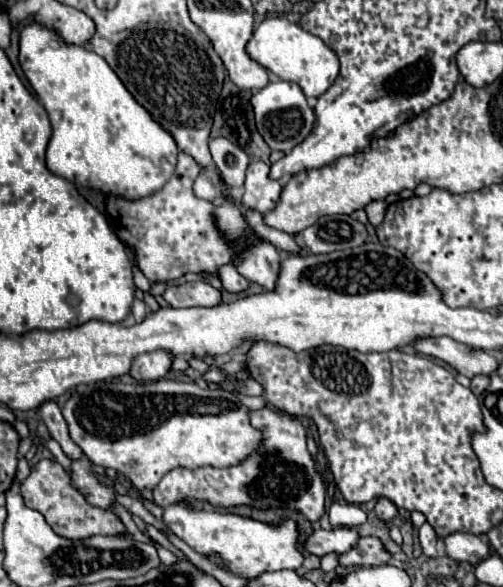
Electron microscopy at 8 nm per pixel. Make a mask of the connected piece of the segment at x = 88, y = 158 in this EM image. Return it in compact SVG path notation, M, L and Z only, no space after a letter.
M41 23L23 25L19 31L19 65L45 107L53 135L47 145L47 169L77 187L93 187L123 199L143 199L159 191L175 173L177 145L173 137L131 97L103 57L85 47L65 43L57 31Z

